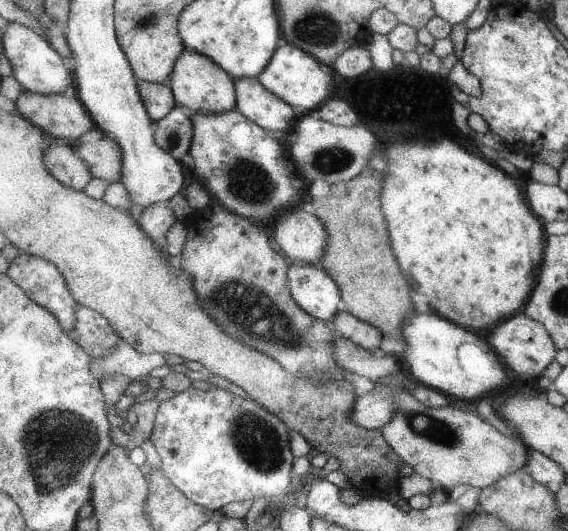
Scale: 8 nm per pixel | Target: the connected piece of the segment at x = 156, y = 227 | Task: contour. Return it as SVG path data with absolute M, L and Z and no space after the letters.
M169 202L155 203L153 207L147 207L143 213L139 214L138 222L145 229L145 233L163 249L167 257L172 257L167 252L167 231L175 223L177 217L173 209L169 207Z

